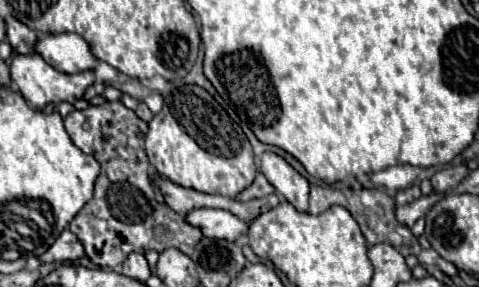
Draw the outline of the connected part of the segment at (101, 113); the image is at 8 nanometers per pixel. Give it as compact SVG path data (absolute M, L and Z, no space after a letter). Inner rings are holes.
M105 102L103 106L89 106L87 110L73 110L65 118L65 130L69 132L73 144L85 154L95 156L101 164L101 174L95 182L93 198L81 208L81 212L71 220L69 230L81 240L85 254L101 268L115 268L123 264L125 256L133 250L137 252L163 252L165 248L179 248L185 254L191 254L199 240L203 238L201 230L191 226L183 216L173 212L167 204L159 204L149 180L149 160L143 148L143 138L147 134L147 122L143 122L133 110L125 108L121 102Z

